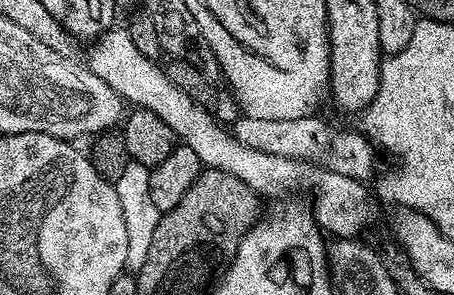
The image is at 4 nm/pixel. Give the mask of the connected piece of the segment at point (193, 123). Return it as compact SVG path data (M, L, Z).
M111 27L101 37L97 38L89 46L89 49L91 48L90 54L84 57L84 61L89 72L95 73L100 79L104 79L104 83L108 83L108 87L112 87L112 91L116 91L116 95L121 97L123 102L160 115L160 119L164 119L164 123L168 123L168 127L172 127L175 138L181 144L192 147L192 151L196 151L196 155L200 155L205 168L228 171L230 175L236 175L236 179L248 183L248 187L252 187L252 191L259 195L274 193L277 189L288 188L289 185L303 185L304 188L311 189L316 195L314 214L315 221L320 229L327 234L334 233L330 235L338 239L354 239L360 235L358 233L367 225L370 219L370 193L363 182L346 177L346 175L334 174L330 170L319 169L306 161L286 158L284 155L266 154L264 151L256 150L255 147L245 146L227 130L225 133L214 122L214 117L210 114L211 110L207 106L200 105L188 95L184 95L184 91L180 91L180 87L176 87L176 83L172 83L172 79L166 74L165 68L158 61L148 59L140 52L139 48L136 47L136 43L132 43L129 28L118 28Z

